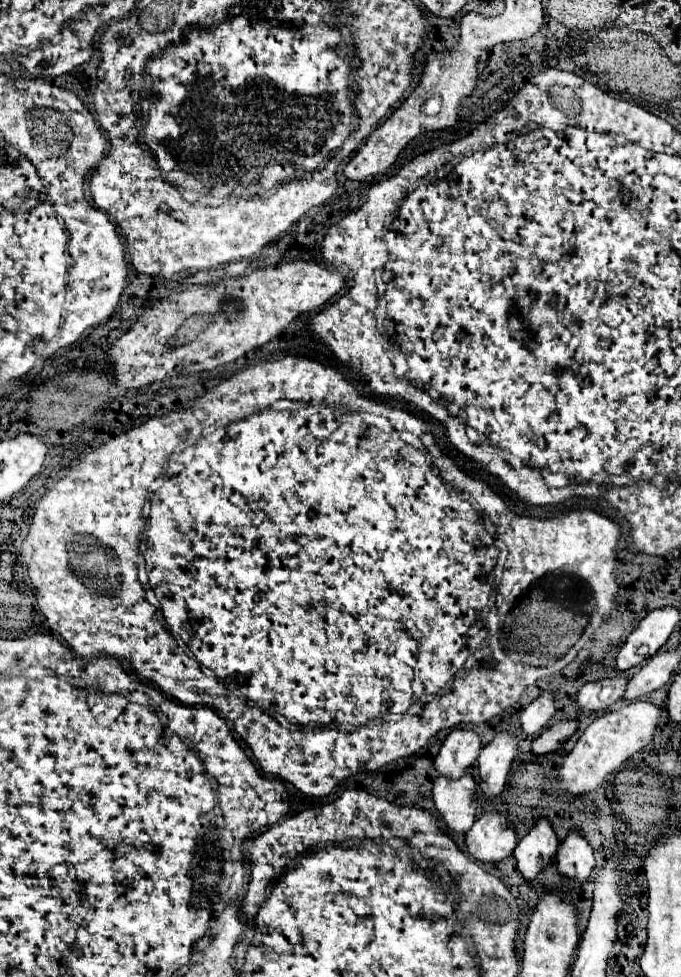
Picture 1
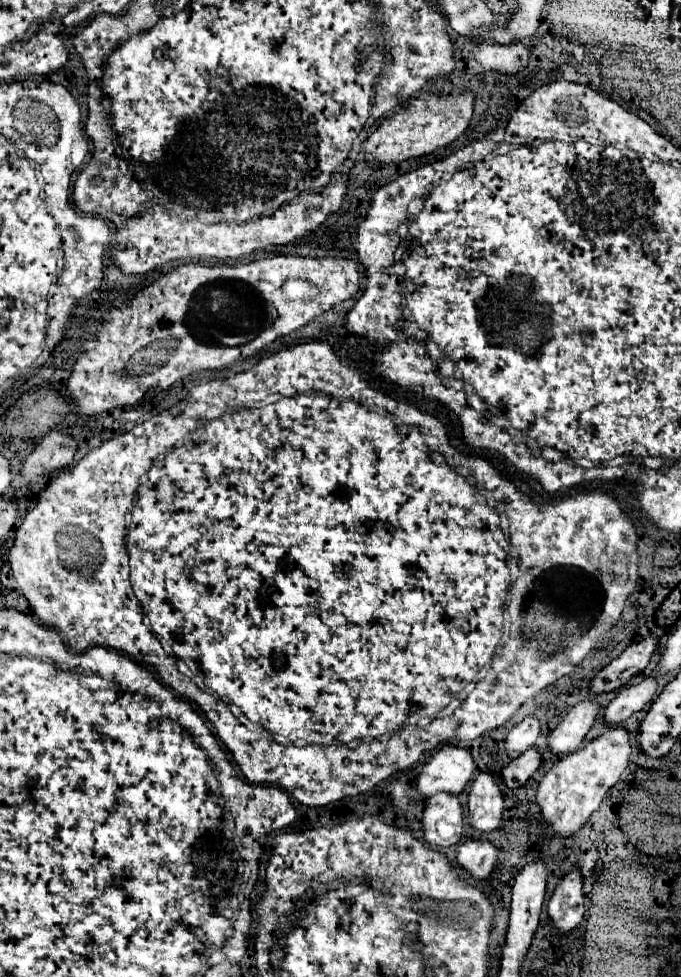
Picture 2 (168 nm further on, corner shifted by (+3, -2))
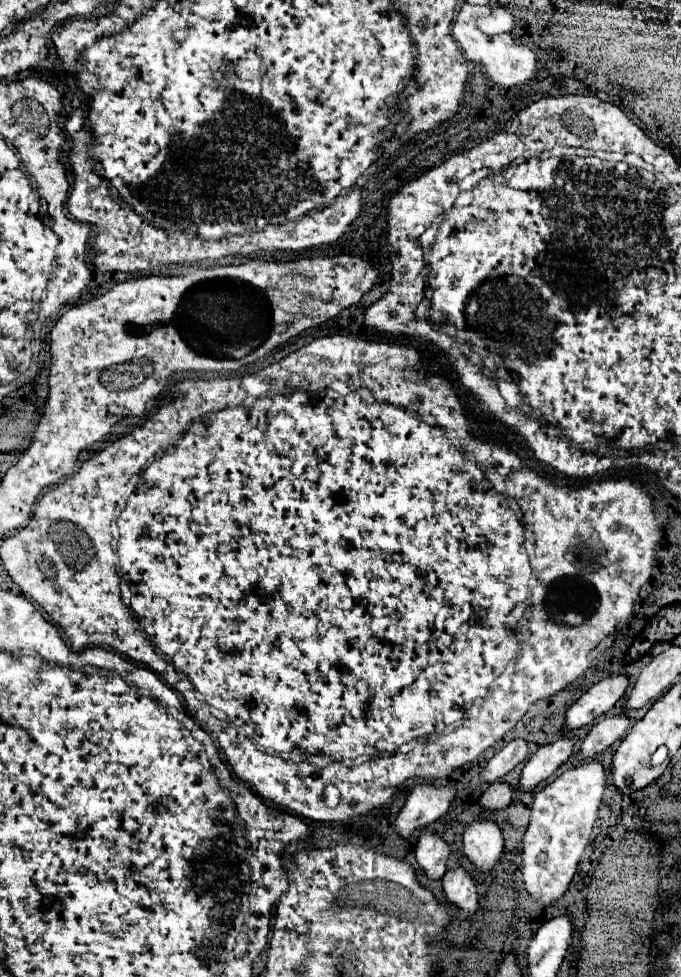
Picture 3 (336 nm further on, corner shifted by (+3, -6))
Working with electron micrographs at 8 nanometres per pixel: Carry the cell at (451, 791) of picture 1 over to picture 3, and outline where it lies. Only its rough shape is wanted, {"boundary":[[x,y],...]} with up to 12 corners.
{"boundary":[[422,832],[416,844],[418,866],[442,878],[450,856],[438,832]]}

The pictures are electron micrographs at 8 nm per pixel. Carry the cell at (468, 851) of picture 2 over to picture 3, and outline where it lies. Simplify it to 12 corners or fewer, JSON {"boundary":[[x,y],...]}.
{"boundary":[[466,868],[448,870],[442,886],[464,914],[478,908],[476,880]]}

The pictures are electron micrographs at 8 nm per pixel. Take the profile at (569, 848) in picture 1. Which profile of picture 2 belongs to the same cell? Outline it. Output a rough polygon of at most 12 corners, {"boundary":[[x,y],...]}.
{"boundary":[[582,876],[560,878],[548,918],[560,934],[584,920]]}

